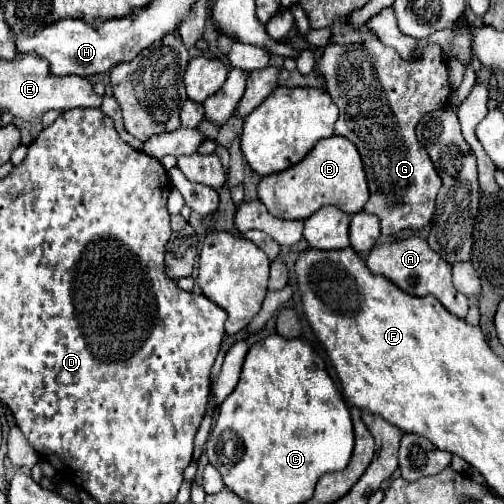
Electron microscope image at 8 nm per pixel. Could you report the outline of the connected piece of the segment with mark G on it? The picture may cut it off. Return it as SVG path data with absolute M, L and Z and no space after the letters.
M341 18L335 20L331 28L333 28L333 42L325 46L325 54L317 62L315 70L325 76L327 92L341 110L339 120L335 122L335 134L349 138L357 146L363 158L369 192L371 192L363 210L367 210L367 214L379 216L381 234L385 236L393 236L405 228L419 230L431 222L435 212L435 196L437 190L441 188L441 178L433 168L429 154L417 142L415 136L415 126L419 118L431 110L445 106L451 94L451 86L447 80L447 64L441 56L441 50L437 46L429 46L419 60L407 62L397 54L395 48L387 48L375 36L367 34L363 26L353 30L347 26L347 20Z

